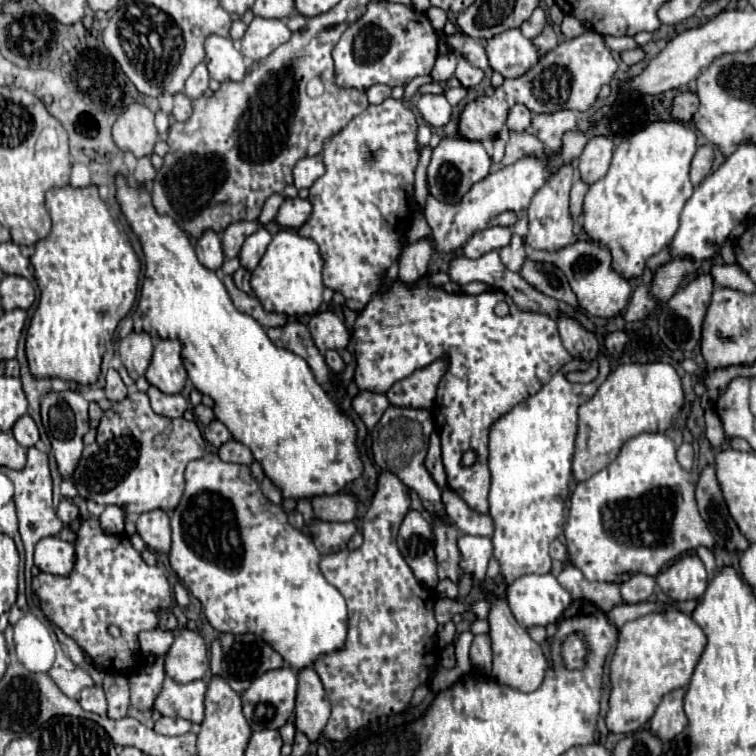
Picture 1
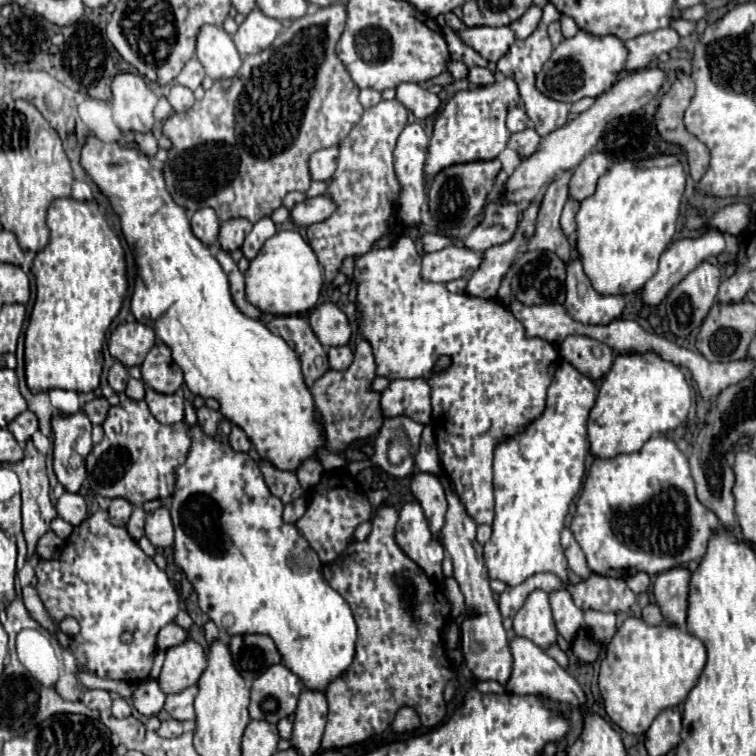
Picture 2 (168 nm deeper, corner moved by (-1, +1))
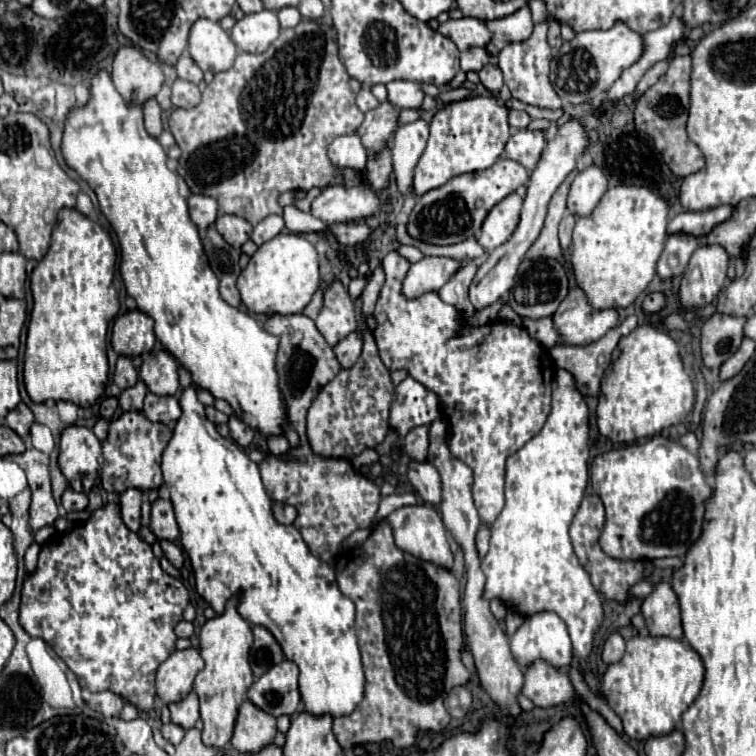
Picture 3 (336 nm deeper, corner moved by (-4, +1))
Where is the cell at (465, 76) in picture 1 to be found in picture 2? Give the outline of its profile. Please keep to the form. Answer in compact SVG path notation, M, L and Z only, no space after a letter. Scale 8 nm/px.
M472 67L468 73L468 81L474 85L490 85L496 81L496 75L486 67Z

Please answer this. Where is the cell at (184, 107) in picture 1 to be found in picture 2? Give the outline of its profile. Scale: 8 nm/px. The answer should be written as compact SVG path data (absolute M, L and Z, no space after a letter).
M174 83L170 89L170 95L168 95L168 101L176 113L184 113L194 105L194 93L188 87Z

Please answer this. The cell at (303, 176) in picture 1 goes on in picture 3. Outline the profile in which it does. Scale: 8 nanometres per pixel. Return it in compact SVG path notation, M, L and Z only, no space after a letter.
M353 133L353 135L343 135L343 137L337 137L331 147L329 147L329 153L327 153L329 161L337 167L337 169L343 169L343 167L351 167L351 169L365 169L365 163L367 163L367 151L363 149L361 145L361 139Z

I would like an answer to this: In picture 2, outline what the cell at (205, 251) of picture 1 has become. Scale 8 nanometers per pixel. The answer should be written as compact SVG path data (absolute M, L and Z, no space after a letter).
M202 207L200 211L196 211L190 219L192 223L192 233L206 245L212 245L218 237L220 231L220 221L216 217L216 213L212 211L212 207Z

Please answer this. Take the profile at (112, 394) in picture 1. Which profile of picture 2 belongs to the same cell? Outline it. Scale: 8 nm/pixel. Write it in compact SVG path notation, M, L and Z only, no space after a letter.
M116 361L112 367L110 367L110 373L108 373L108 383L110 387L116 391L116 393L122 393L126 389L126 381L128 381L128 369Z

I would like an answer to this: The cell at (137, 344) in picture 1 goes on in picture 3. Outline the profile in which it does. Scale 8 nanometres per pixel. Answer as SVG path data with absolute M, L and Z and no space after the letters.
M137 309L121 315L113 325L111 345L117 355L125 357L137 357L149 353L155 345L153 319Z

